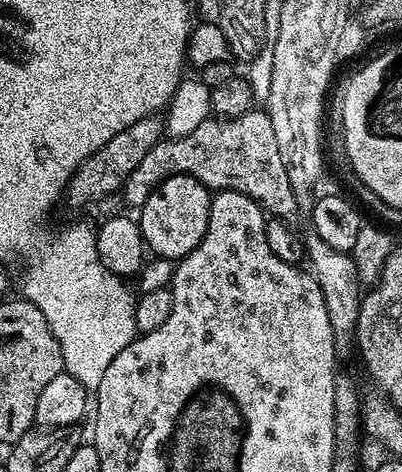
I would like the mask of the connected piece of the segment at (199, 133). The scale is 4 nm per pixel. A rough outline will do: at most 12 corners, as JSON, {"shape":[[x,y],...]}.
{"shape":[[261,108],[164,137],[129,172],[134,208],[167,178],[250,196],[295,226],[298,193]]}

